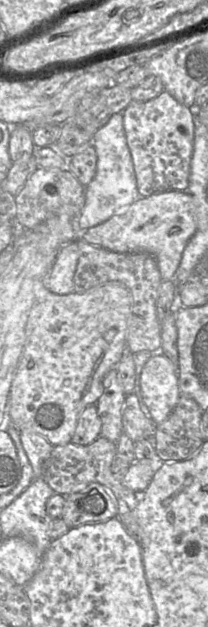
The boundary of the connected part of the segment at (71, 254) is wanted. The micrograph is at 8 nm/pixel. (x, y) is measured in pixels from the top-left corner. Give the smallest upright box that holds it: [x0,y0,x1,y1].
[44,241,78,295]

